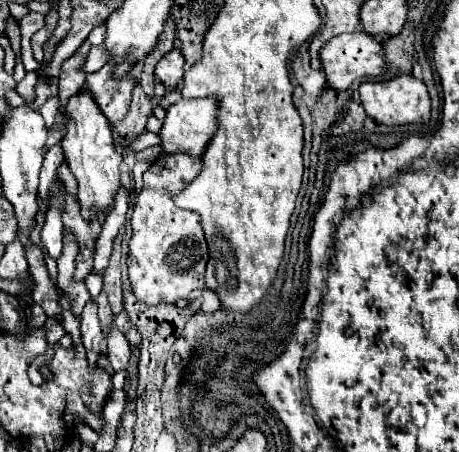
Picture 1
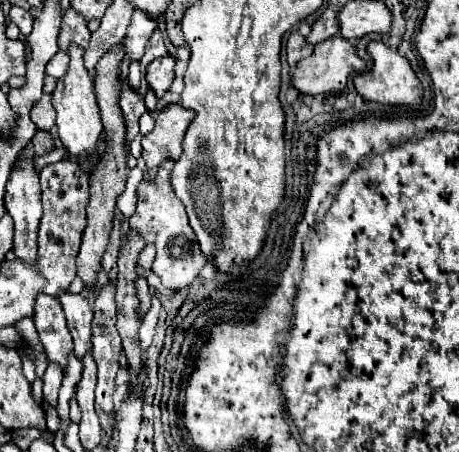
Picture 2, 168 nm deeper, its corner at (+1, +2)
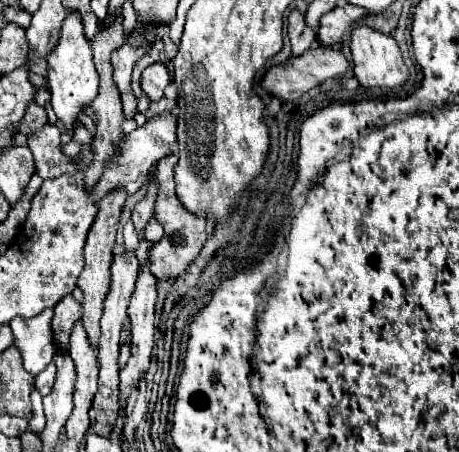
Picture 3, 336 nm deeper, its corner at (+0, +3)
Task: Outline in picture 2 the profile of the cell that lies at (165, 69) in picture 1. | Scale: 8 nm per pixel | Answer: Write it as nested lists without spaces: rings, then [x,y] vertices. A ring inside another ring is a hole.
[[[166,55],[166,57],[154,59],[146,69],[146,81],[150,89],[156,93],[156,97],[162,97],[174,81],[174,57]]]

